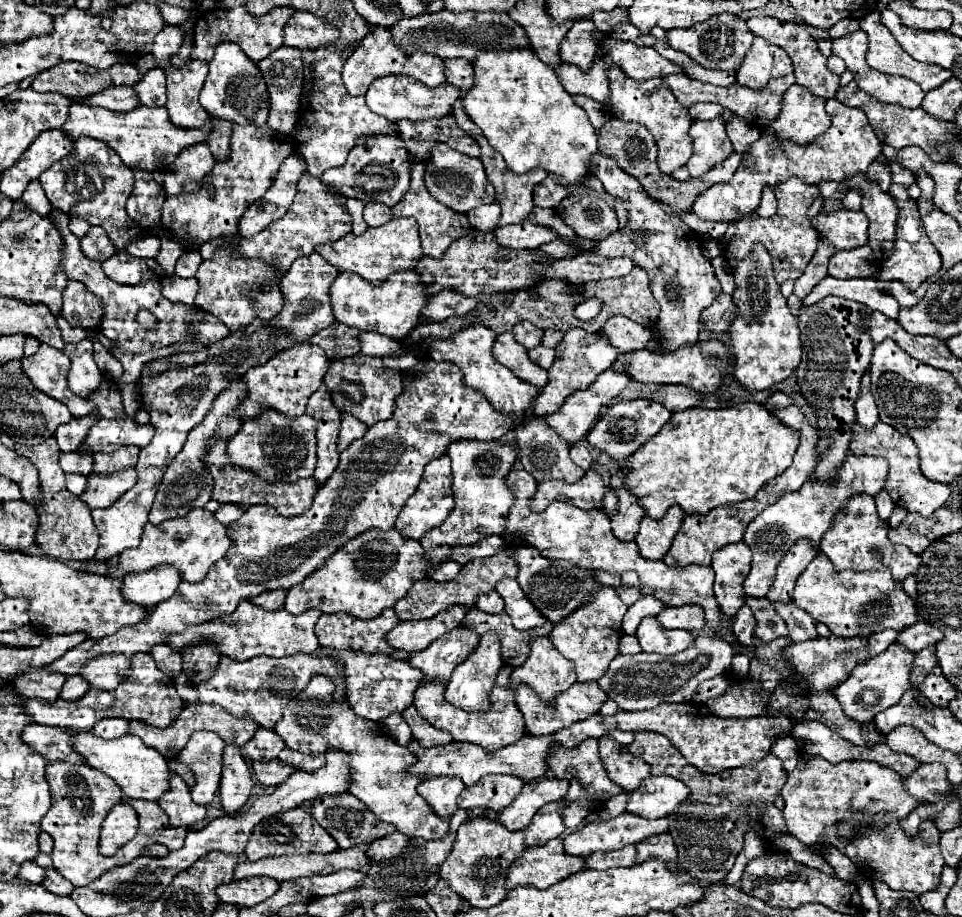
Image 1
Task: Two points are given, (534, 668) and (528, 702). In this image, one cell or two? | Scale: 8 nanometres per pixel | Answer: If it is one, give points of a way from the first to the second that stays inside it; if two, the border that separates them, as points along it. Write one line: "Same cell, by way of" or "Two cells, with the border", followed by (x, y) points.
Two cells, with the border (514, 691), (517, 691), (520, 685), (527, 685), (547, 704), (556, 701), (558, 695)

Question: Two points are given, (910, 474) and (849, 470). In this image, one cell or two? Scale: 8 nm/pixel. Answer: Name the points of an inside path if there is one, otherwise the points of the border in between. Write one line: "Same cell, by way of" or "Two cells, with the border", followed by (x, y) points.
Two cells, with the border (850, 453), (855, 454), (855, 456), (883, 457), (886, 458), (886, 461), (889, 461), (890, 470), (888, 473), (888, 478), (886, 479), (885, 489)

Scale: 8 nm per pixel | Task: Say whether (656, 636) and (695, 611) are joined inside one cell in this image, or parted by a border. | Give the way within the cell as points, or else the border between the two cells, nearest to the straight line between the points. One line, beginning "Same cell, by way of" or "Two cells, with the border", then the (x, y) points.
Two cells, with the border (656, 616), (657, 620), (659, 621), (659, 624), (661, 625), (661, 628), (665, 628), (665, 630), (683, 629), (690, 630), (690, 633), (696, 634)

